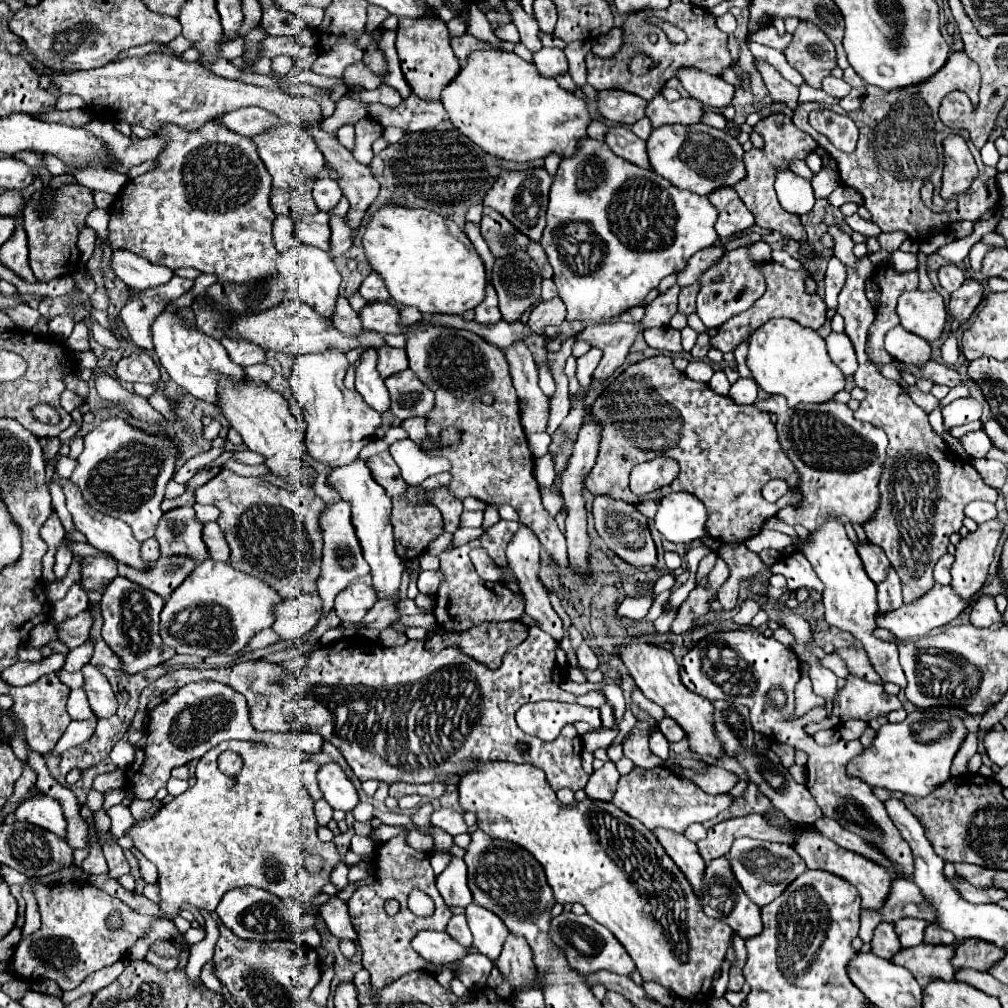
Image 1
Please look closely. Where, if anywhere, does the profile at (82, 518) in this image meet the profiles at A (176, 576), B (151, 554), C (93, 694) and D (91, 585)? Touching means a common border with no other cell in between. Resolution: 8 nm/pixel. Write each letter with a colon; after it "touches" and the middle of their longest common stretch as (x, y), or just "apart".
A: touches (134, 568)
B: touches (142, 556)
C: apart
D: touches (113, 557)

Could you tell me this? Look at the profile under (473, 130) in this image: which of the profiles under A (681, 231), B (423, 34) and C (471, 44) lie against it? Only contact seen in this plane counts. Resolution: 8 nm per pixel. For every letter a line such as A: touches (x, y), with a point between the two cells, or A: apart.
A: touches (577, 149)
B: touches (450, 82)
C: touches (479, 49)

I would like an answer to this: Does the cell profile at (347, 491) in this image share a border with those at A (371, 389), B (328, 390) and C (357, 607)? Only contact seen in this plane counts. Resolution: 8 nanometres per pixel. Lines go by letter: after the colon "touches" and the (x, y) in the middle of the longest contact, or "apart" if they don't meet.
A: apart
B: touches (345, 464)
C: touches (375, 590)

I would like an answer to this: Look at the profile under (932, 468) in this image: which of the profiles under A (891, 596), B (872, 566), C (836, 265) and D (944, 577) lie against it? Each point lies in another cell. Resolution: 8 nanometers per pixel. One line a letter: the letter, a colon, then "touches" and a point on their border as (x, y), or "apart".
A: touches (900, 583)
B: touches (882, 551)
C: touches (843, 287)
D: touches (934, 566)

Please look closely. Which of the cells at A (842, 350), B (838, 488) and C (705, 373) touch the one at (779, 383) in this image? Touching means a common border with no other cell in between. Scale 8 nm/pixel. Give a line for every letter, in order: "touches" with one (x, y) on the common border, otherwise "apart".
A: touches (833, 361)
B: touches (800, 404)
C: apart

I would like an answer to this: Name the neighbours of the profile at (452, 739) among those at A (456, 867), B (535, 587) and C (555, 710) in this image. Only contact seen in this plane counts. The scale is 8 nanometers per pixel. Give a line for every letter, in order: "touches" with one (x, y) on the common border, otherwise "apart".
A: apart
B: touches (547, 633)
C: touches (548, 700)

